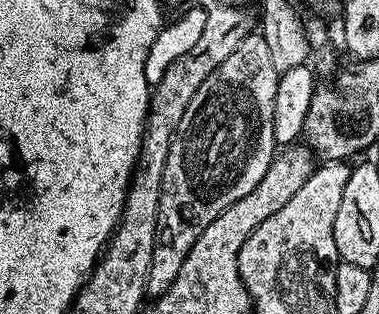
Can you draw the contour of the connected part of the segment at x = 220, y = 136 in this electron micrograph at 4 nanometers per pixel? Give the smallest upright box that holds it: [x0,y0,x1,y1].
[146,34,280,298]

